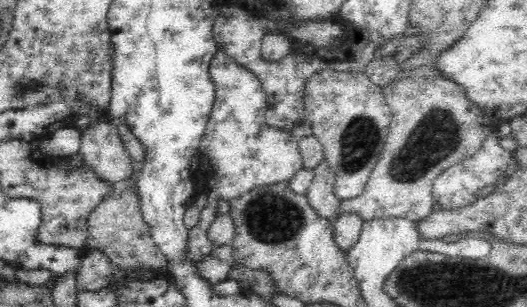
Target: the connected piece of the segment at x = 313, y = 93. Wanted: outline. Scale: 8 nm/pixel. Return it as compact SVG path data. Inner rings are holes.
M325 68L304 83L304 121L309 121L313 136L324 145L324 161L335 173L334 192L343 201L361 194L390 131L391 112L384 91L364 73L345 73Z

